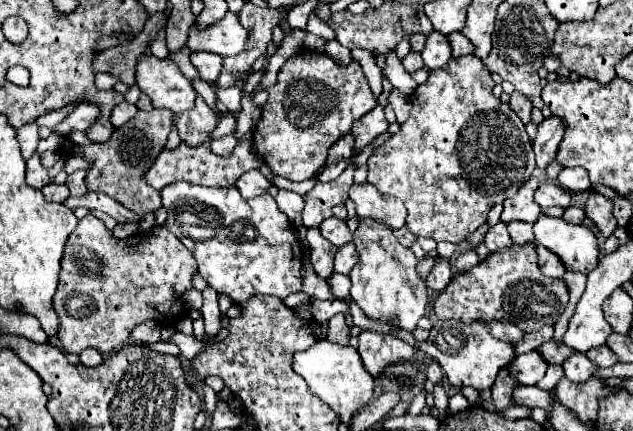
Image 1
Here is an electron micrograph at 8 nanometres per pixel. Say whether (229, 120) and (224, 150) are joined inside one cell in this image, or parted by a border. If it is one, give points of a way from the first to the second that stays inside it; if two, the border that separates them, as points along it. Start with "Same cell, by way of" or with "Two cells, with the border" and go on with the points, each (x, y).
Two cells, with the border (212, 140), (219, 139), (219, 137), (225, 137), (225, 135), (230, 135), (231, 133), (234, 133)

